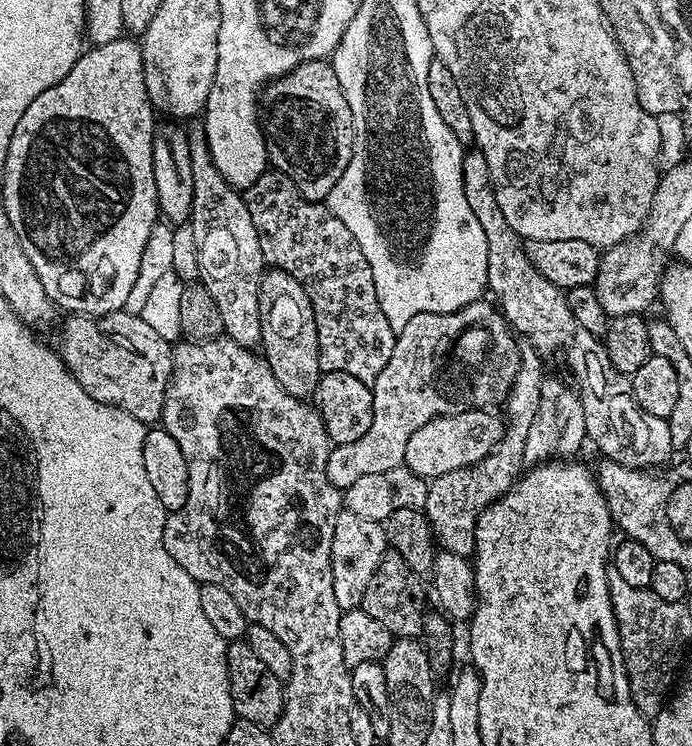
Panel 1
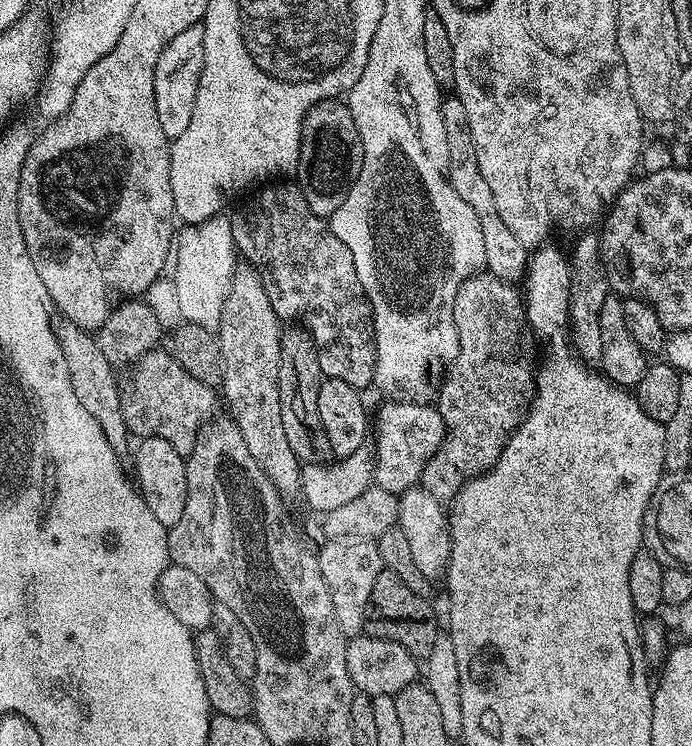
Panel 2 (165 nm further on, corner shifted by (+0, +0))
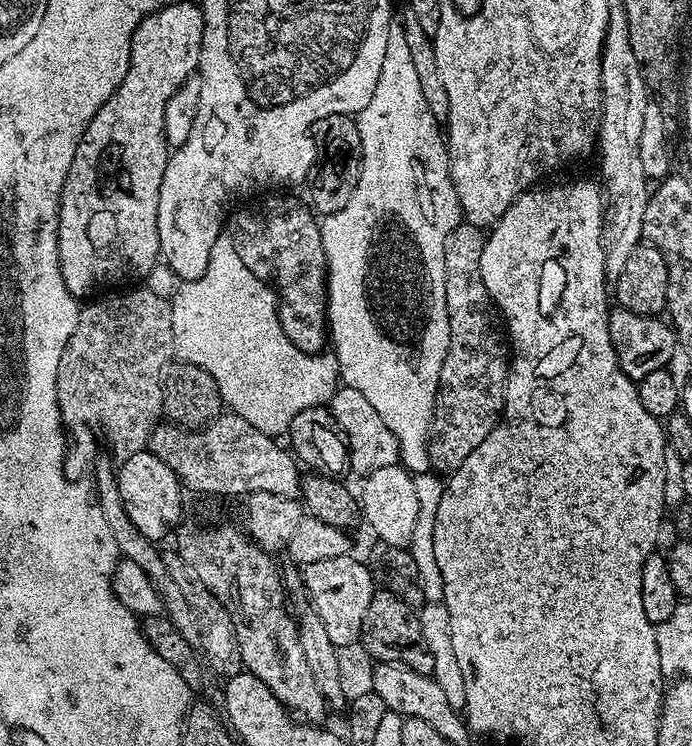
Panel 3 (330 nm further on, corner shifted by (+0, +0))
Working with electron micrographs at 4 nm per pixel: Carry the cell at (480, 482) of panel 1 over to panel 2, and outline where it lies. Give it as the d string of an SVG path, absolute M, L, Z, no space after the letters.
M487 270L468 276L454 294L454 326L458 334L456 356L447 365L448 377L440 388L438 407L444 423L444 441L426 462L420 484L435 500L451 501L467 480L480 476L494 466L506 446L509 435L515 432L530 407L534 391L534 369L538 364L538 341L524 314L522 296L509 281Z

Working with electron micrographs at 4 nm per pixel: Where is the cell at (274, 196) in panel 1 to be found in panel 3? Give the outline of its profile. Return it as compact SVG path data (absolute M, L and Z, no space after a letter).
M272 196L262 202L235 209L226 224L230 248L256 278L273 286L277 293L277 312L283 332L292 344L306 353L321 353L328 342L327 331L327 263L321 230L315 213L292 196Z

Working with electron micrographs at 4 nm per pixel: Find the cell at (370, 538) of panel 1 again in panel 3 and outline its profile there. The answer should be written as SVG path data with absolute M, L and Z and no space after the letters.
M349 554L326 558L322 562L310 562L302 568L309 598L321 616L331 642L337 648L359 641L362 634L362 618L366 618L366 610L370 606L374 591L371 570L363 559L355 560L354 556Z

